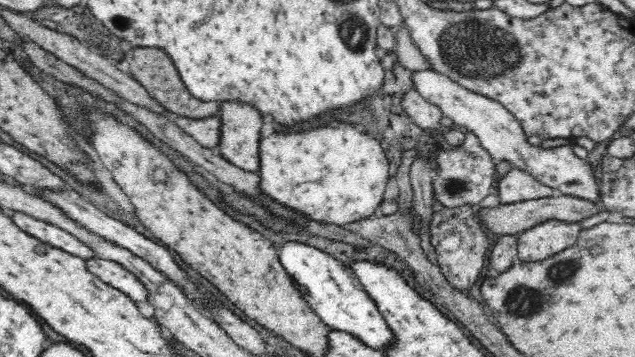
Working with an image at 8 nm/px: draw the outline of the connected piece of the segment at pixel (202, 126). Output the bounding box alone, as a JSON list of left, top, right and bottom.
[174,115,222,148]

